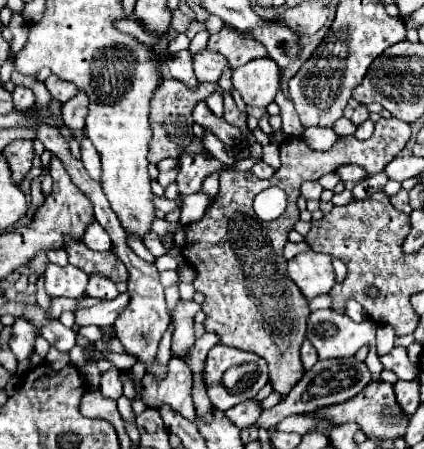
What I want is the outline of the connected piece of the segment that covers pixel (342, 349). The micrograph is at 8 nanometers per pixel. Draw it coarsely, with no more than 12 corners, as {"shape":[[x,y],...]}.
{"shape":[[332,309],[310,313],[306,337],[320,359],[354,357],[378,377],[376,323]]}

